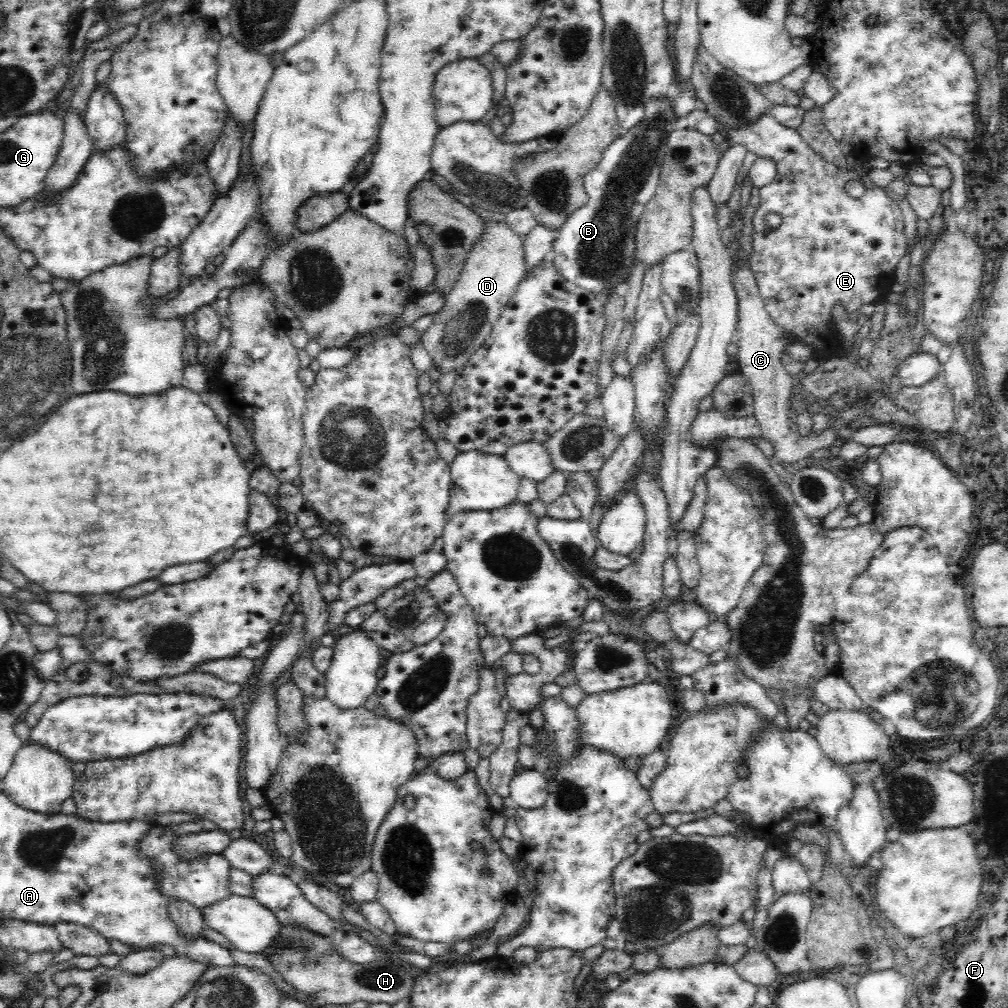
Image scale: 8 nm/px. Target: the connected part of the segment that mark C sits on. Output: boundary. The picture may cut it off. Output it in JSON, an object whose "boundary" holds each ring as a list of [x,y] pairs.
{"boundary":[[[741,251],[743,264],[741,269],[732,274],[732,282],[737,294],[738,320],[735,330],[735,344],[737,345],[736,360],[739,364],[738,373],[748,379],[752,385],[754,395],[754,415],[760,421],[762,437],[767,438],[775,446],[774,460],[797,462],[810,457],[815,451],[827,449],[834,440],[836,431],[824,429],[821,433],[812,433],[806,436],[790,429],[792,419],[789,417],[789,398],[796,379],[788,374],[782,364],[782,354],[793,344],[792,337],[770,316],[759,294],[760,290],[751,273],[750,266],[745,267],[744,253]]]}

